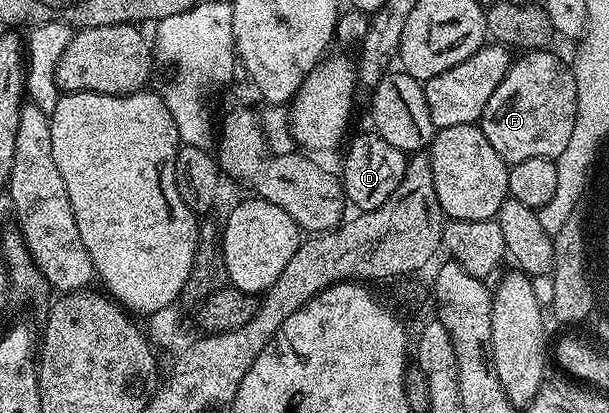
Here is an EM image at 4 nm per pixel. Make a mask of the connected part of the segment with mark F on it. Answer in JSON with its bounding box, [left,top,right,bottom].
[479,51,577,163]

